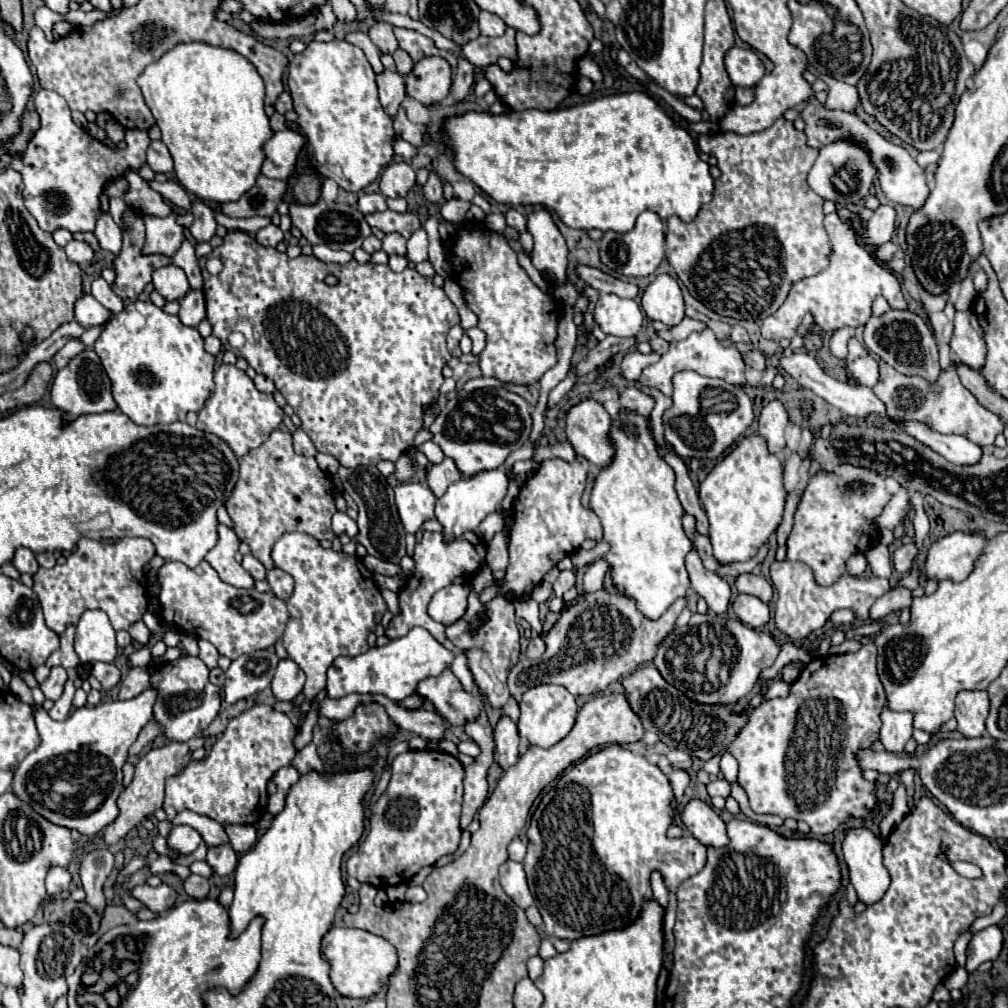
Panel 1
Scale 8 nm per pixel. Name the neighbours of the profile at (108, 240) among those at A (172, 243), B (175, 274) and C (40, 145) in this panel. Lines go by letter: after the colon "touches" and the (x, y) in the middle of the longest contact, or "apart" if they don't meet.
A: apart
B: apart
C: touches (96, 221)

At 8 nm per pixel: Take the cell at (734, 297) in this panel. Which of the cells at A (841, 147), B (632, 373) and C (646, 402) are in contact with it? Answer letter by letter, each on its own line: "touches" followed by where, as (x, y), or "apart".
A: touches (808, 183)
B: apart
C: apart

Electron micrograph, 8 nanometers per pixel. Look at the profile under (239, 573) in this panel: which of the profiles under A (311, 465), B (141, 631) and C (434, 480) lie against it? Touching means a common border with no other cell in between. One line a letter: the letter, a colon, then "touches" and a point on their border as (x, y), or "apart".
A: touches (236, 534)
B: apart
C: apart

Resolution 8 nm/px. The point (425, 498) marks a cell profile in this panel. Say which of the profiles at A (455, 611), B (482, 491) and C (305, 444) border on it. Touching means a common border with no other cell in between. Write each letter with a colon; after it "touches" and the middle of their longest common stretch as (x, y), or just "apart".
A: apart
B: touches (433, 507)
C: apart

